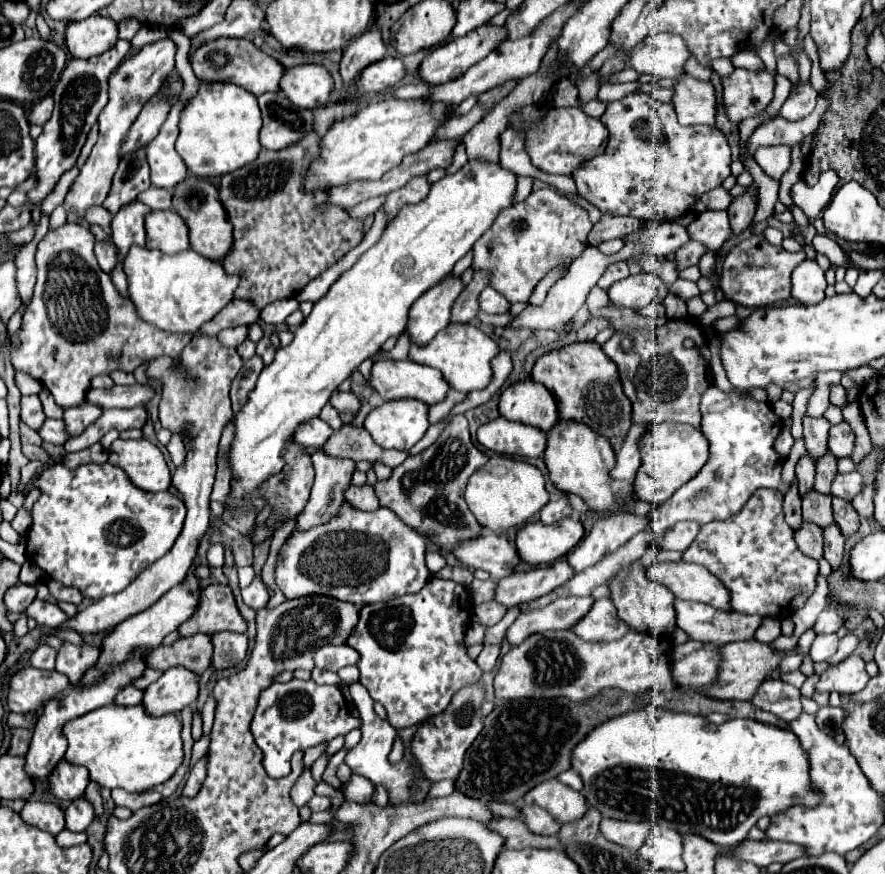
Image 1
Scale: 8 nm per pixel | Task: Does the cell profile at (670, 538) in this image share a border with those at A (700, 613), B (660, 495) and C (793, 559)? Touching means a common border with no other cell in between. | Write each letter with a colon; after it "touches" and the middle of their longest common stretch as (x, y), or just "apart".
A: apart
B: apart
C: touches (693, 539)

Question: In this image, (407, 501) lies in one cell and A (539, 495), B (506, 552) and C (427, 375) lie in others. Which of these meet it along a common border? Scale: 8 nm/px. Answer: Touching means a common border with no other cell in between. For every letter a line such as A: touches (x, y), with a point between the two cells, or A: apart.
A: touches (466, 502)
B: touches (466, 539)
C: apart

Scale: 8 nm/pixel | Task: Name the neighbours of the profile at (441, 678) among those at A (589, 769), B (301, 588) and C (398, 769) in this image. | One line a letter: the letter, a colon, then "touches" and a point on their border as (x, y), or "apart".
A: apart
B: touches (396, 596)
C: touches (366, 689)

